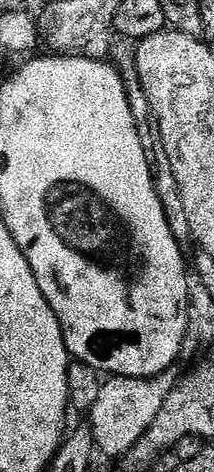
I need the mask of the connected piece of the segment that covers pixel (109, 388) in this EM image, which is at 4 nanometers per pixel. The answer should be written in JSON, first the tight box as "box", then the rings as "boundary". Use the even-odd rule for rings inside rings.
{"box":[89,373,177,456],"boundary":[[[174,373],[158,374],[152,378],[108,377],[102,383],[96,406],[89,413],[89,425],[95,436],[95,445],[107,454],[126,456],[145,436],[145,432],[157,420],[157,412],[165,404],[173,387],[177,385]]]}

